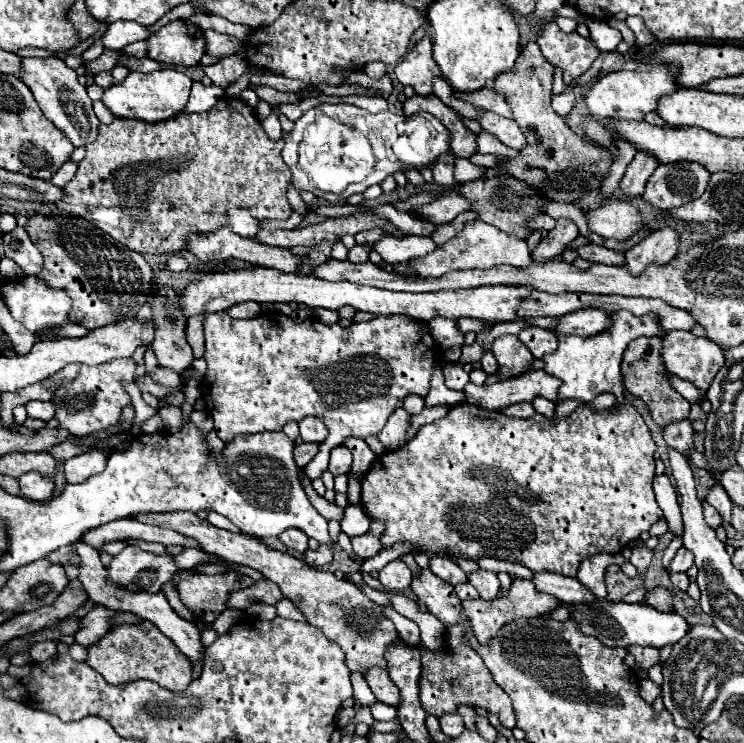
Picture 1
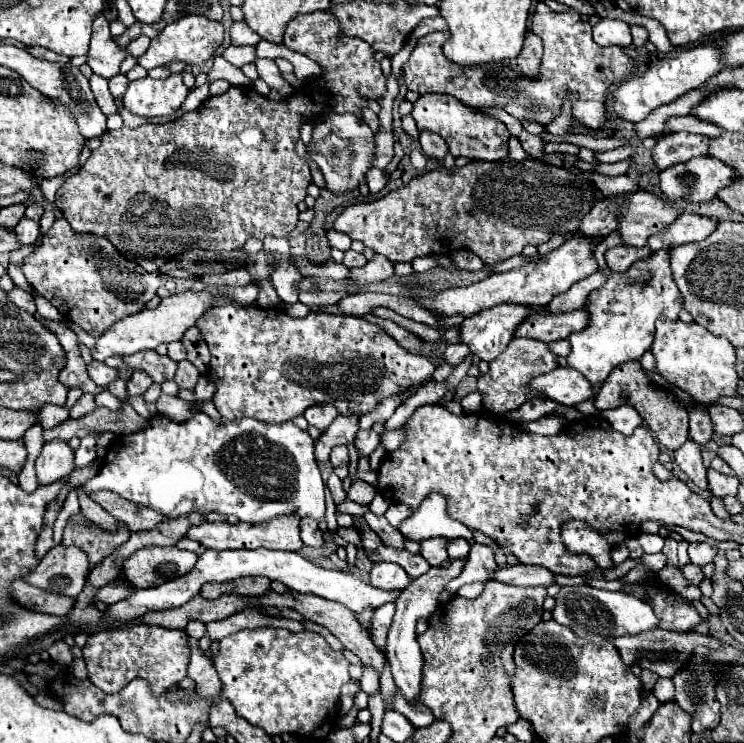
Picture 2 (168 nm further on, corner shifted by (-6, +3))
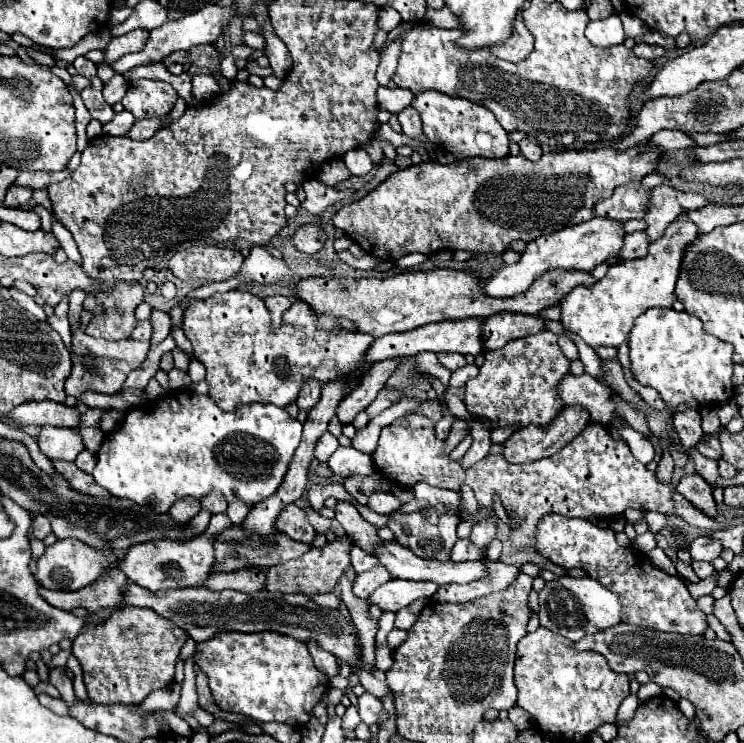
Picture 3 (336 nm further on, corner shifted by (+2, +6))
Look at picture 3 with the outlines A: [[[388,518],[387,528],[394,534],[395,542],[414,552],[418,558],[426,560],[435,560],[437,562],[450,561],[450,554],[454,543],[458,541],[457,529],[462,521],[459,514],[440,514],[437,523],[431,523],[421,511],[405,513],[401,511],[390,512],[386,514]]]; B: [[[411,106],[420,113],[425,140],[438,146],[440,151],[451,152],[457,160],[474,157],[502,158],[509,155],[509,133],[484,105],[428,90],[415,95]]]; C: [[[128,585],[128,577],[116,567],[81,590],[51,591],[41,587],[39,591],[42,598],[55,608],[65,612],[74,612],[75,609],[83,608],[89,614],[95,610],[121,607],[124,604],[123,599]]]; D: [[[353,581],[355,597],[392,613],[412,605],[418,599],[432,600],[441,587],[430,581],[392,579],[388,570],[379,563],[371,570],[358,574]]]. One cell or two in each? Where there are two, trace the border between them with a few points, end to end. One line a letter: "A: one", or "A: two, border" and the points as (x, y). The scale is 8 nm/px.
A: one
B: one
C: one
D: two, border (391, 579), (384, 582), (367, 600)

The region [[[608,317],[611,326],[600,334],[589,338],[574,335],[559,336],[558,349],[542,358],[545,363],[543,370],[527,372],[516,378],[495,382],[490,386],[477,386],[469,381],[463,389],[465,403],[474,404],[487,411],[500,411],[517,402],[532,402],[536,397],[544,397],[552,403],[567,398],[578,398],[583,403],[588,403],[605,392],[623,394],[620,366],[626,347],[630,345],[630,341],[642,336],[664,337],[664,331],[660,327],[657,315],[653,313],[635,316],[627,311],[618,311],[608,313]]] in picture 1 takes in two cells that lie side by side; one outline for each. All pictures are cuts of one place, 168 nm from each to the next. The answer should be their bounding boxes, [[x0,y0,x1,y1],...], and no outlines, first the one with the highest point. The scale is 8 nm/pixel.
[[543,311,664,403],[463,370,561,411]]

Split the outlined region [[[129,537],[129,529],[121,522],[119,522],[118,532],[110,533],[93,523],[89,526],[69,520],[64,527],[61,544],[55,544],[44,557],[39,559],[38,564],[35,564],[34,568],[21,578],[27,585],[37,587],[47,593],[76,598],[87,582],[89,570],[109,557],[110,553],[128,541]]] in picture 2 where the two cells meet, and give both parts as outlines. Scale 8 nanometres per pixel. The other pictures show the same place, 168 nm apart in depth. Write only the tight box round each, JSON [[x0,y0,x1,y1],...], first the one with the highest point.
[[61,520,130,568],[21,547,90,598]]

